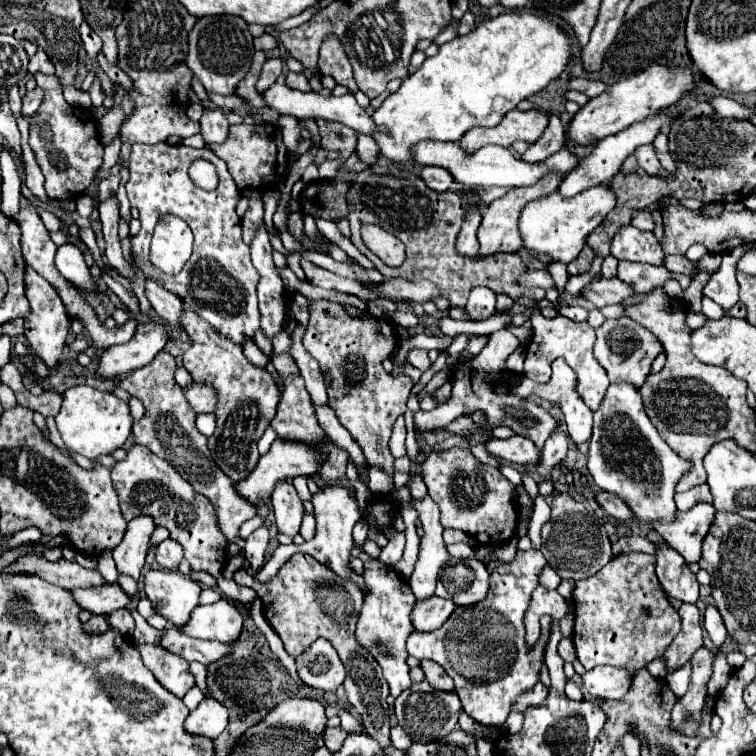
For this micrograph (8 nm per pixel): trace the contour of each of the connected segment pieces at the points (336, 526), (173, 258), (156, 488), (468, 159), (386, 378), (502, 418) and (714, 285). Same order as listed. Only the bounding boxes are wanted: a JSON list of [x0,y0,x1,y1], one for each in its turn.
[[256,484,364,592],[150,214,192,274],[112,444,256,606],[414,142,580,188],[304,300,412,476],[414,330,558,450],[704,242,752,310]]

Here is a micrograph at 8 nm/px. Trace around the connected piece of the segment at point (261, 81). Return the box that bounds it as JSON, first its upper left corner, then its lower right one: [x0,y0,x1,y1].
[256,58,282,94]

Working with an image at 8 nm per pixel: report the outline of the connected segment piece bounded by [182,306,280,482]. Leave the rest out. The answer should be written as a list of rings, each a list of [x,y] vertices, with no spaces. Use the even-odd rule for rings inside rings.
[[[182,306],[182,328],[192,338],[190,350],[184,352],[184,368],[194,380],[212,384],[218,394],[216,432],[208,438],[208,448],[218,468],[228,474],[232,482],[240,482],[254,470],[260,458],[256,442],[276,414],[280,388],[264,368],[252,366],[242,356],[242,348],[236,342],[230,342],[226,336],[218,334],[188,306]]]

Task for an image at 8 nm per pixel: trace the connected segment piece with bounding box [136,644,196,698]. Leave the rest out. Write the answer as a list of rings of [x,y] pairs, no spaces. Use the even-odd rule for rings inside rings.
[[[136,644],[136,648],[154,678],[174,696],[184,698],[184,694],[196,686],[188,662],[182,656],[176,656],[158,644]]]

